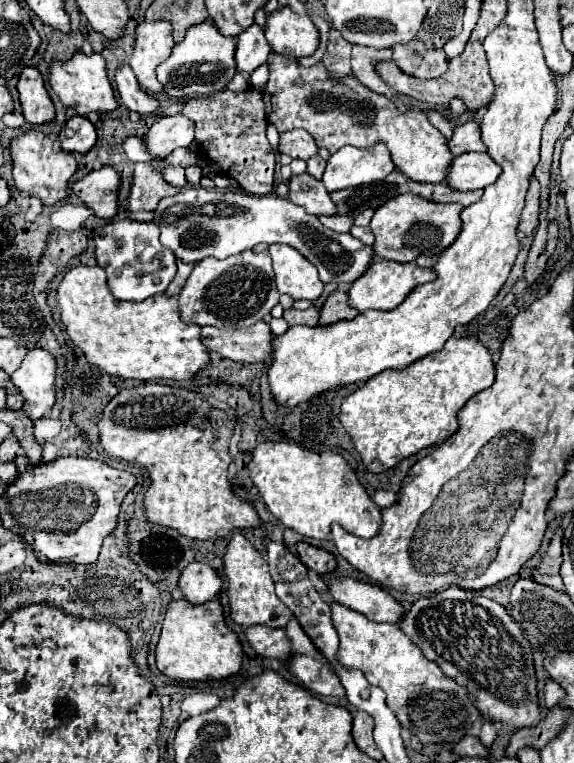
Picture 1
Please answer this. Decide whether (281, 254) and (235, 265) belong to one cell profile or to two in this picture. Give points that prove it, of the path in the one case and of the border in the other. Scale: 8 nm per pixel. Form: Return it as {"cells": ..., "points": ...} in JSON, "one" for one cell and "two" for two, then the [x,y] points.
{"cells":"two","points":[[268,251],[269,255],[272,257],[273,260],[273,271],[275,272],[276,286],[278,287],[278,290],[281,292],[281,295]]}

